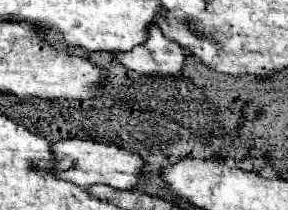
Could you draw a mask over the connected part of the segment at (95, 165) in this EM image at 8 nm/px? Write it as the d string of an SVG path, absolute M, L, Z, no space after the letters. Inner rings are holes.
M68 138L68 140L60 140L50 144L50 152L52 158L50 160L42 160L38 162L40 170L54 170L56 178L62 180L70 180L82 188L88 188L92 184L108 184L116 190L130 190L136 186L136 174L142 170L142 158L138 158L138 154L128 152L124 148L118 146L108 146L108 144L98 144L92 140L78 140L78 138ZM70 156L74 160L74 166L68 170L56 170L54 166L64 158Z

